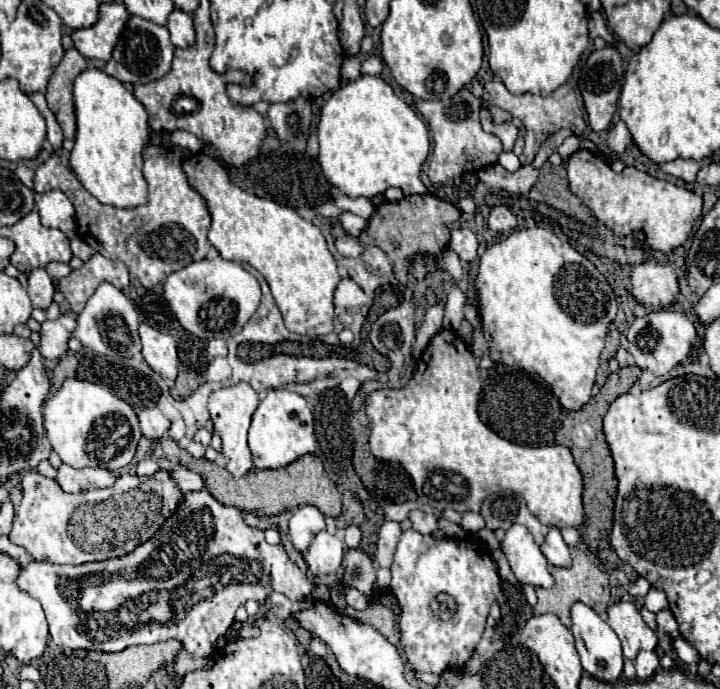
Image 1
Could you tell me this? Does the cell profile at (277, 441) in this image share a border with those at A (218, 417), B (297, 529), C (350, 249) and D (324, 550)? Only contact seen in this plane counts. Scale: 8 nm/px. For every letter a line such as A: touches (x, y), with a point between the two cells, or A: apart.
A: touches (247, 434)
B: apart
C: apart
D: apart

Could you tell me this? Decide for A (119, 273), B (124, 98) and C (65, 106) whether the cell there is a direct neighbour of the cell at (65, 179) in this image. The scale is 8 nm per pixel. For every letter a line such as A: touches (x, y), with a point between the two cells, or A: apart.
A: touches (117, 259)
B: touches (114, 205)
C: apart

